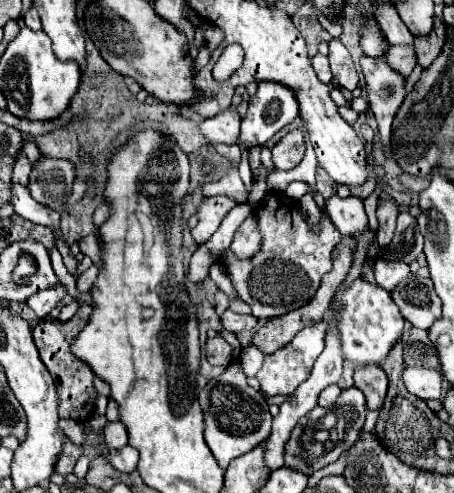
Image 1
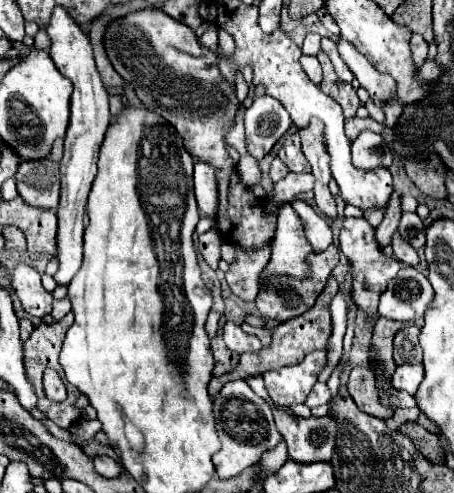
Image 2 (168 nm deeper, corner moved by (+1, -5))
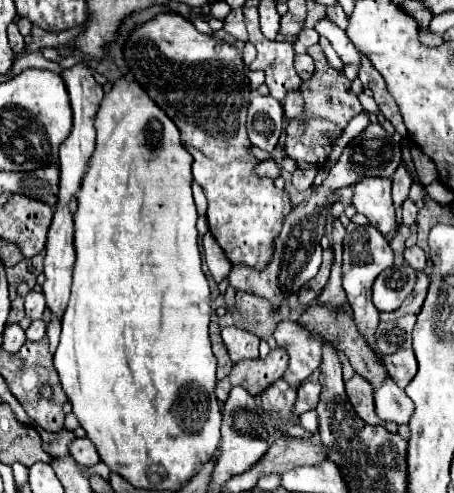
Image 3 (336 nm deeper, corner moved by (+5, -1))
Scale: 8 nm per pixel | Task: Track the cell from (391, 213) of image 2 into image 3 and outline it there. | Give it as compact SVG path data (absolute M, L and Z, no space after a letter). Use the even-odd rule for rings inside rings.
M399 166L397 172L393 174L393 204L395 204L395 208L401 208L401 204L407 200L411 184L413 184L413 180L407 174L405 166Z

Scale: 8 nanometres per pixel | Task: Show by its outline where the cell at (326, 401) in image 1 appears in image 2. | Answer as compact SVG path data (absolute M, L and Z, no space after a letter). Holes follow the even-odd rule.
M317 382L317 384L313 386L313 390L311 390L311 394L307 396L305 404L307 404L309 408L315 408L315 406L321 406L321 404L327 404L329 400L331 400L331 392L329 392L327 384Z

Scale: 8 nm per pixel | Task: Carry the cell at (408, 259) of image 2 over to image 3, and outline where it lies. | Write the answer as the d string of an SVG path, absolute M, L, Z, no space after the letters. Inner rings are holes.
M413 246L413 248L405 248L403 250L403 258L405 262L415 268L415 270L423 270L427 266L427 258L425 258L425 252L419 248L419 246Z

